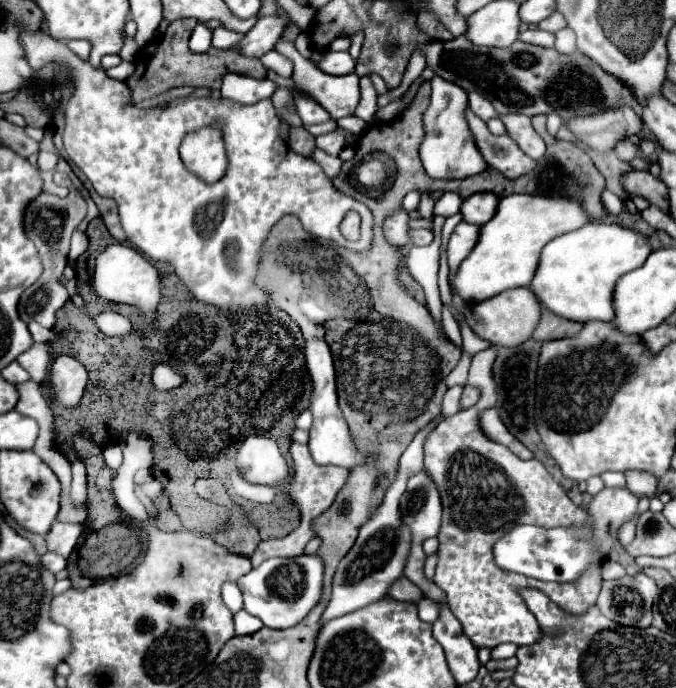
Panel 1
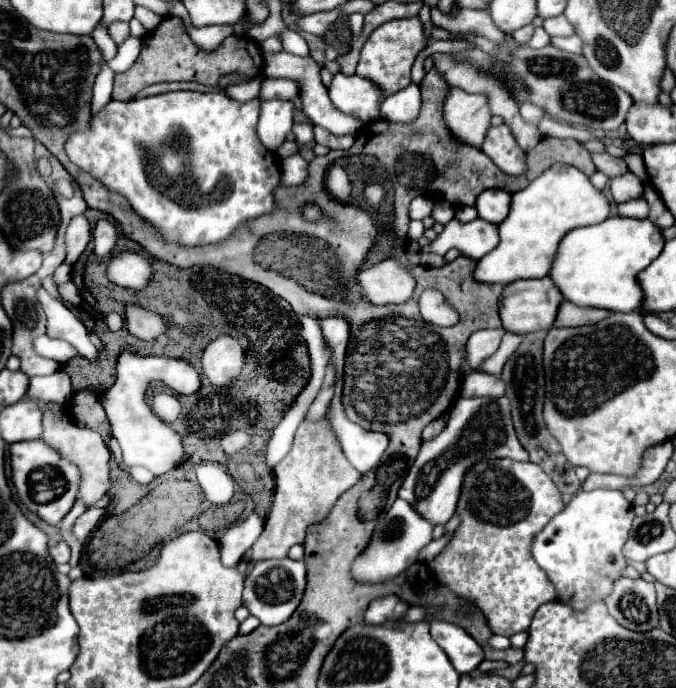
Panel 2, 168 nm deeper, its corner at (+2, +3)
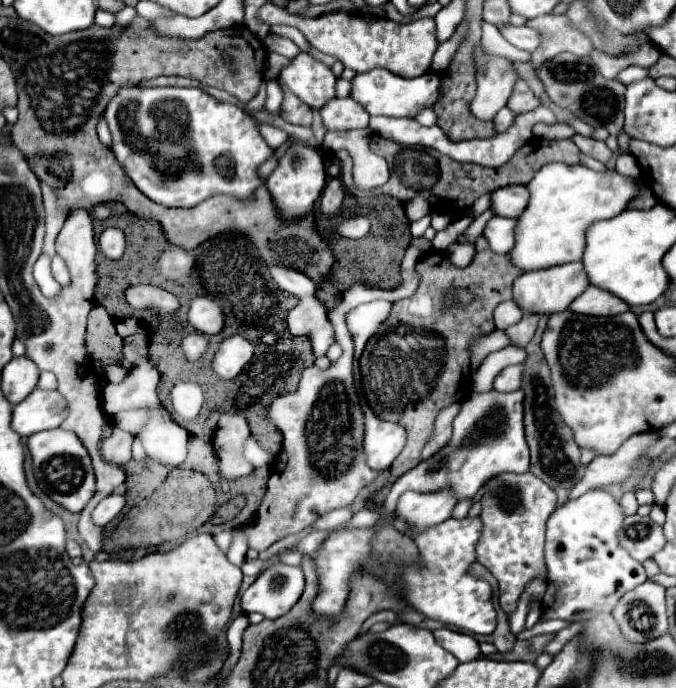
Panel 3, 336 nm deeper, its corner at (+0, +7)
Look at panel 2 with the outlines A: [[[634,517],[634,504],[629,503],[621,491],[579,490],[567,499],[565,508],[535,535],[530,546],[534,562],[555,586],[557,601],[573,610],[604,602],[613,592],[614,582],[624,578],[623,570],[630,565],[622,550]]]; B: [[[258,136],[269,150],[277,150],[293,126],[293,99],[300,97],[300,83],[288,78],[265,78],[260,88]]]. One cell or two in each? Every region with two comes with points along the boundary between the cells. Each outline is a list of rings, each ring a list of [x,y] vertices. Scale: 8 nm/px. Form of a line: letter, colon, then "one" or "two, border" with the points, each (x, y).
A: one
B: two, border (260, 98), (279, 98), (292, 101)

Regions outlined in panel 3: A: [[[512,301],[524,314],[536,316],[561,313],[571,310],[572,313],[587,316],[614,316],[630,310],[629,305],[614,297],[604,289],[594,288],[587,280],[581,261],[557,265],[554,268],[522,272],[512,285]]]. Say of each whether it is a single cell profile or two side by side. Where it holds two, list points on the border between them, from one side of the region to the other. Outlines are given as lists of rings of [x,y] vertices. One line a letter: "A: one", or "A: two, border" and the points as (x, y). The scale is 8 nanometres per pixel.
A: two, border (589, 283), (570, 303), (568, 309)

